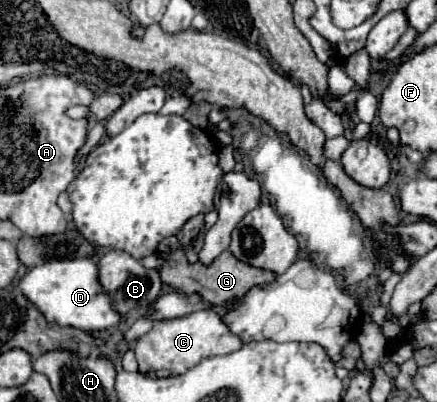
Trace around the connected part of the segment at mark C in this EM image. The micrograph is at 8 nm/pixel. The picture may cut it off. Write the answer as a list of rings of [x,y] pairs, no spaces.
[[[197,310],[181,318],[157,320],[155,326],[135,342],[133,350],[139,362],[139,372],[151,378],[161,378],[161,376],[185,374],[201,360],[211,356],[231,354],[241,346],[243,342],[229,330],[229,326],[225,326],[225,322],[213,310]]]

